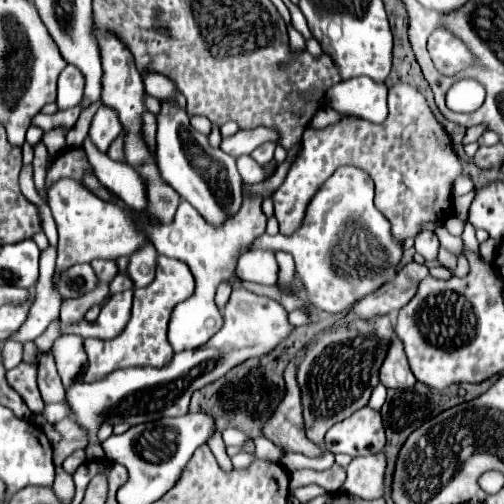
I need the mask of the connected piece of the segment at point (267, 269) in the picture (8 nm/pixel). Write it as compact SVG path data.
M250 250L240 256L236 276L240 280L258 282L264 286L274 286L278 280L278 264L274 250Z

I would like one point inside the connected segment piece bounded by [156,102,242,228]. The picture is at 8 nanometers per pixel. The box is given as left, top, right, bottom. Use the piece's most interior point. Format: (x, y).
(207, 177)

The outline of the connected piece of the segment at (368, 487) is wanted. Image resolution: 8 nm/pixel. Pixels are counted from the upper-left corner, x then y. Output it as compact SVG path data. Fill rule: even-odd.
M384 454L354 458L350 466L346 468L346 482L342 484L340 492L362 498L362 500L380 498L384 468L386 468Z

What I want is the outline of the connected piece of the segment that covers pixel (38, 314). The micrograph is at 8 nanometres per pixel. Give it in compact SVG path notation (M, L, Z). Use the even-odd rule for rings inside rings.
M48 246L40 256L40 278L36 282L36 302L30 310L30 316L22 330L14 334L14 340L20 342L34 341L54 320L58 320L60 312L60 296L52 288L52 274L54 274L54 260L56 248Z

